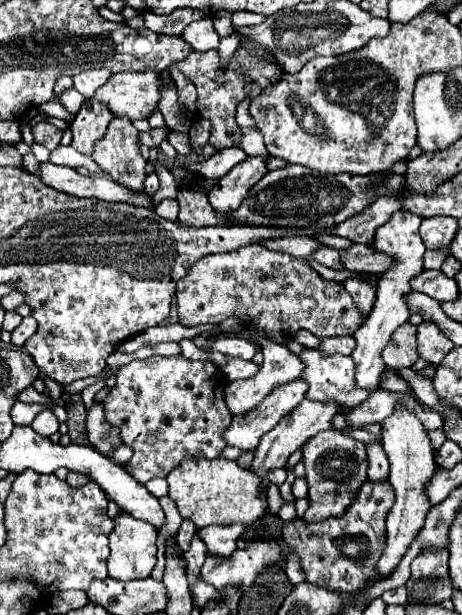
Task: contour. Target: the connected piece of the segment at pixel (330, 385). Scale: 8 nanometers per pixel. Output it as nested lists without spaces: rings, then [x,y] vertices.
[[[308,348],[308,350],[300,352],[298,356],[300,356],[300,360],[304,360],[304,366],[306,366],[300,378],[306,380],[308,386],[310,386],[308,392],[306,392],[306,396],[310,400],[326,402],[326,400],[334,398],[340,404],[344,404],[344,407],[355,408],[370,397],[371,391],[360,390],[354,384],[354,362],[352,362],[350,356],[344,356],[344,354],[328,356],[328,354],[322,354],[316,348]]]

